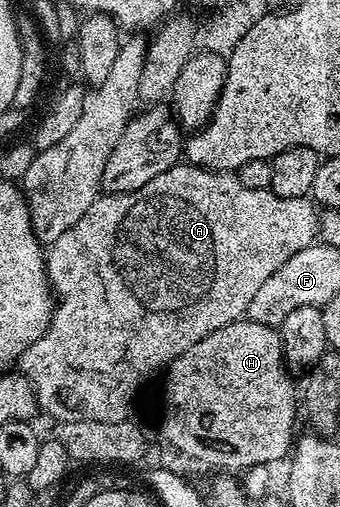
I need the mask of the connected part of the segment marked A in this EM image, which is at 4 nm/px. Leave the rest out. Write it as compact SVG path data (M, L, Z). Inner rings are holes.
M177 164L155 176L150 184L142 184L129 194L106 194L100 197L86 208L86 214L74 228L66 228L58 240L50 243L46 250L46 265L48 267L48 285L51 286L54 295L54 309L52 319L34 344L26 348L26 352L20 357L18 363L19 373L24 374L30 380L30 384L36 389L36 405L53 418L53 423L73 422L74 420L94 420L102 424L118 424L129 421L132 410L132 401L136 393L148 382L151 374L159 375L167 370L168 365L186 348L194 348L202 336L210 336L210 332L218 332L218 328L226 328L226 324L239 322L245 317L250 308L250 300L262 288L265 280L270 280L294 252L302 252L302 248L313 245L317 241L320 228L320 214L318 206L311 197L307 198L283 198L273 194L271 189L259 190L256 186L247 186L242 179L236 178L235 173L226 170L208 170L204 166L191 164Z

